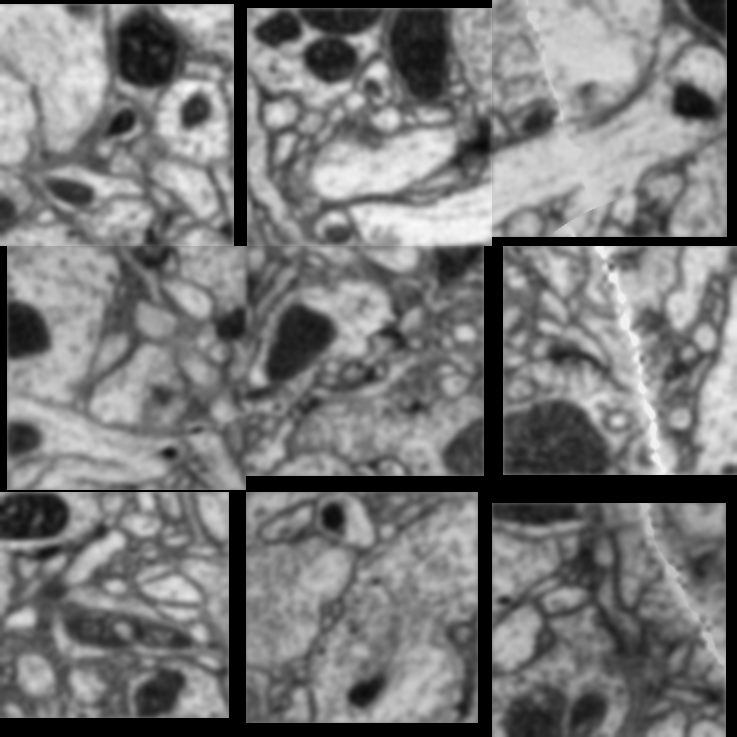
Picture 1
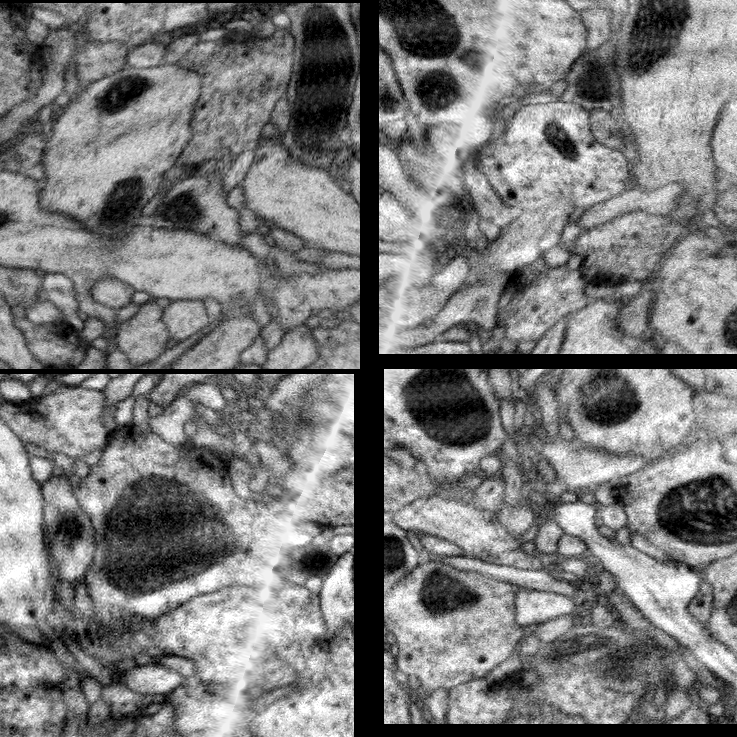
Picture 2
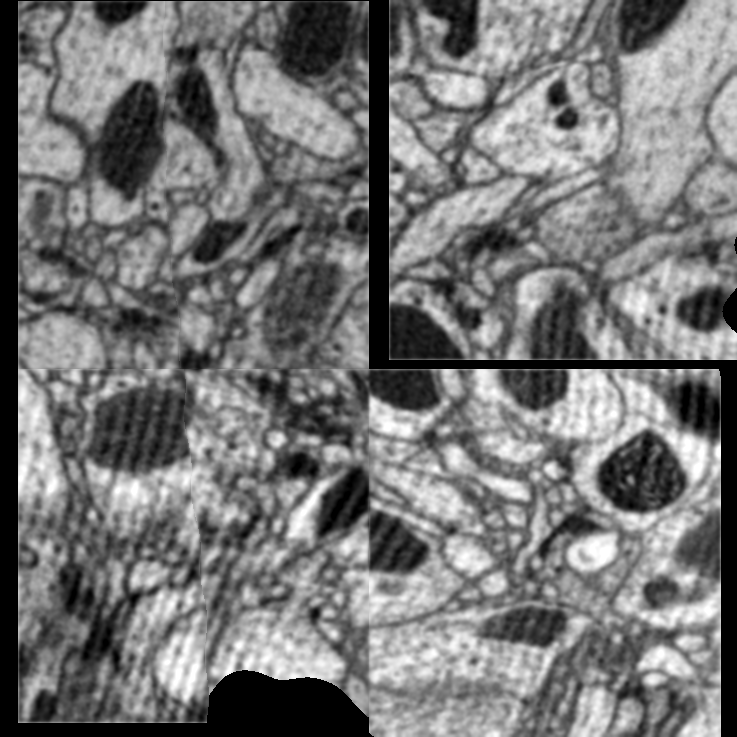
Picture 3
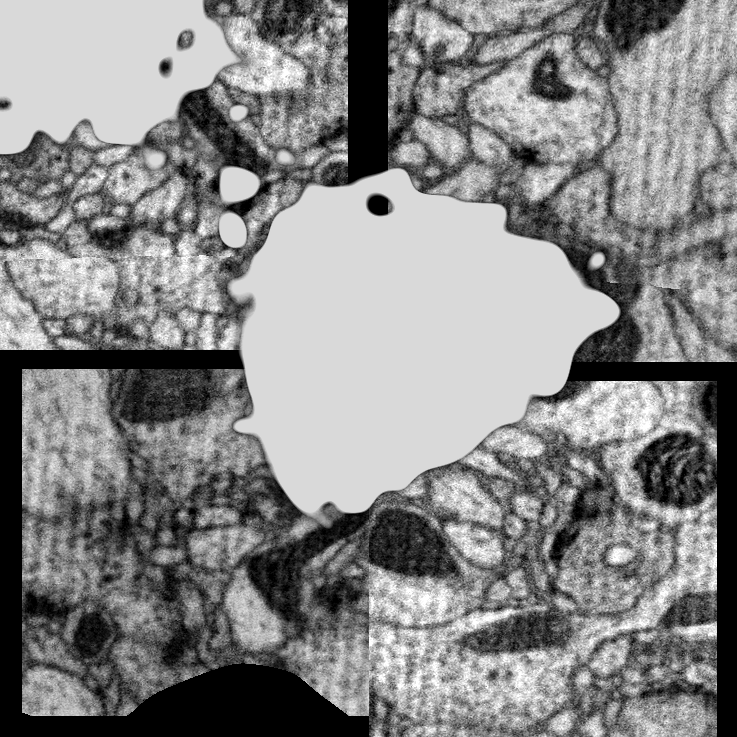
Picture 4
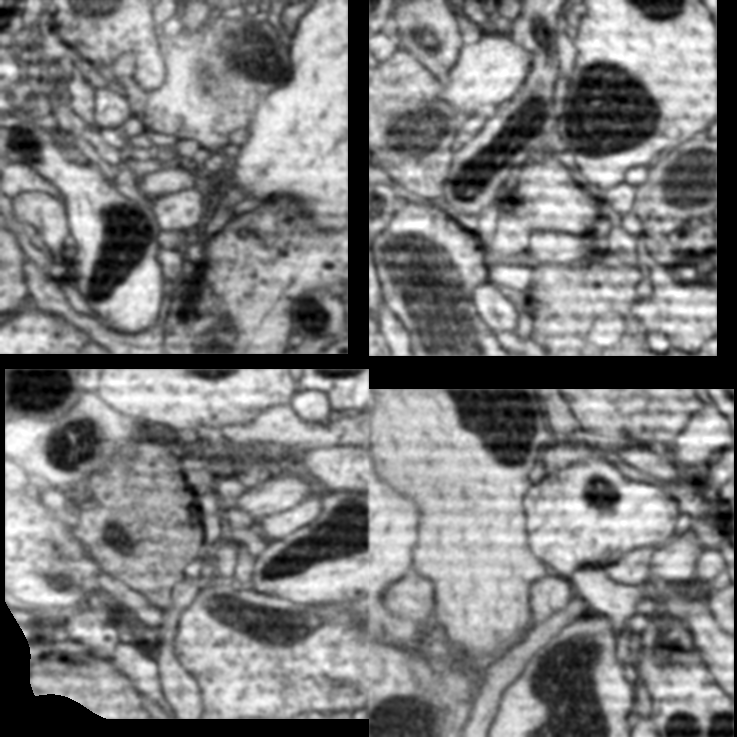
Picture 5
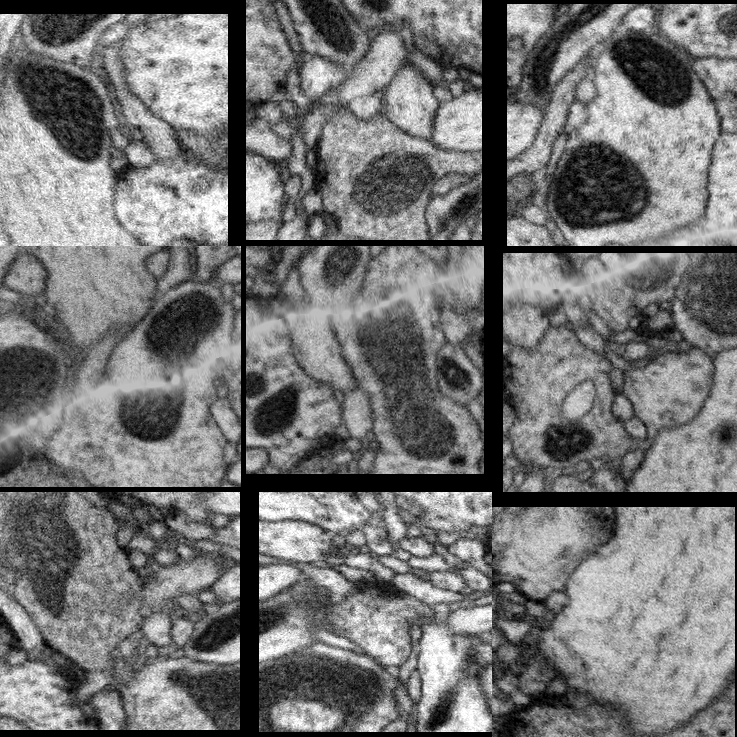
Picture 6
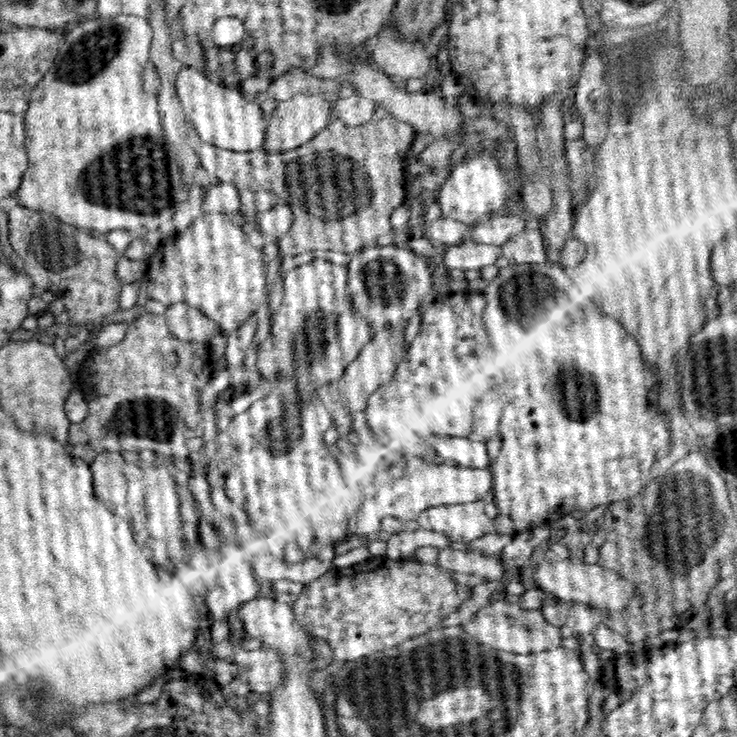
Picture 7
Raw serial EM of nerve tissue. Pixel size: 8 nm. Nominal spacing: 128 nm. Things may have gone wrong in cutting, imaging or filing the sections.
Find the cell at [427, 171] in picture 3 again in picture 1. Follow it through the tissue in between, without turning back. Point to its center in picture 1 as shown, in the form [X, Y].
[388, 120]

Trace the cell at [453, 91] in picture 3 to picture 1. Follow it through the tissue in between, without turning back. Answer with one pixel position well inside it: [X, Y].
[281, 113]

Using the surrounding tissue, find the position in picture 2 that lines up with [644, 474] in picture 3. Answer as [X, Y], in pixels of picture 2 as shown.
[714, 503]

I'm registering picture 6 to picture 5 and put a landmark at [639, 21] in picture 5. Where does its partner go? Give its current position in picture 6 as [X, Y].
[641, 102]

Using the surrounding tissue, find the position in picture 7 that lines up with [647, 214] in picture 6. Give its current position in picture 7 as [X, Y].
[83, 196]

